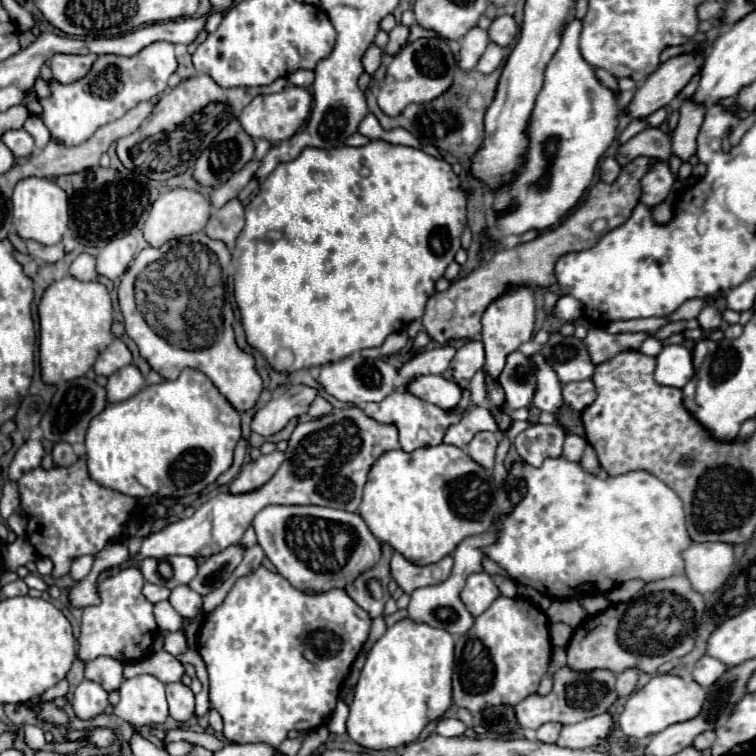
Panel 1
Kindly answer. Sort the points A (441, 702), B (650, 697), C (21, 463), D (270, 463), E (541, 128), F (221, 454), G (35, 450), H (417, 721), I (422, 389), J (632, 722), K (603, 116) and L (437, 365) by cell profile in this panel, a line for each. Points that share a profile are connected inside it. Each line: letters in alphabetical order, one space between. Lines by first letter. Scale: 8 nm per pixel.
A H
B J
C G
D
E K
F
I
L

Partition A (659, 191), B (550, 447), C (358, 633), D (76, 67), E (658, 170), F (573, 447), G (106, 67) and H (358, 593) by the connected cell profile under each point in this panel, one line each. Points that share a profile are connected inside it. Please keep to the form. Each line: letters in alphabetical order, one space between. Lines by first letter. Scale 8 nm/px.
A E
B
C
D
F
G
H

